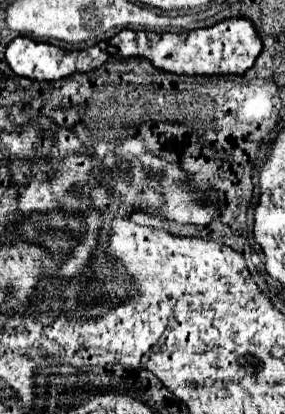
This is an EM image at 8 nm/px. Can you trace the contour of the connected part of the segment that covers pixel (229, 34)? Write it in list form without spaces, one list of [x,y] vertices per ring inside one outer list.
[[[233,17],[211,27],[185,33],[155,33],[123,29],[107,41],[107,51],[117,57],[147,57],[157,69],[185,75],[243,75],[263,49],[257,29],[247,17]]]

